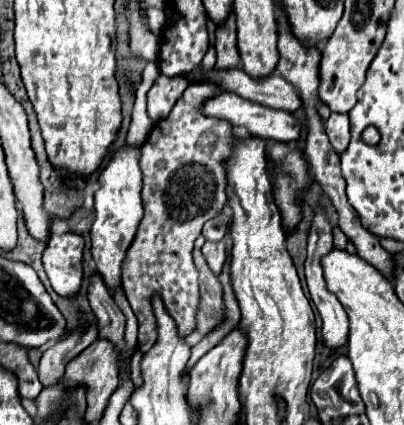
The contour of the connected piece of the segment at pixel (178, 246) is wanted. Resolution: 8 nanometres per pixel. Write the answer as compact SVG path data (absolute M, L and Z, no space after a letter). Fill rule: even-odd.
M192 82L174 104L168 118L152 126L142 146L144 218L122 264L122 290L140 324L140 352L148 352L156 340L156 318L150 308L152 294L162 296L164 306L176 320L182 336L188 336L196 324L198 270L192 262L192 250L202 226L218 216L226 204L226 176L222 162L228 158L232 144L232 126L226 120L208 118L198 112L200 102L214 94L214 84Z

